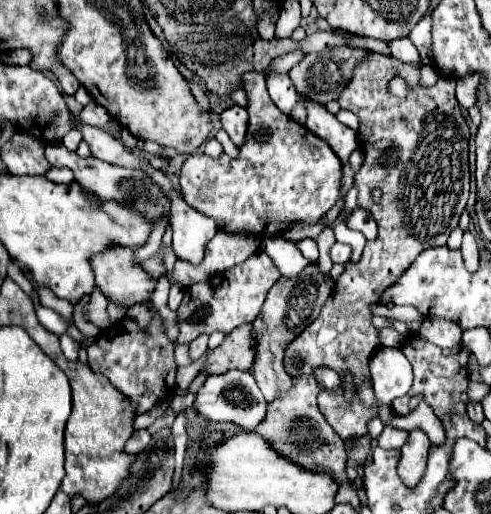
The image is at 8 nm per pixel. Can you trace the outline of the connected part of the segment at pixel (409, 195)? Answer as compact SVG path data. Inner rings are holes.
M369 53L367 61L355 69L351 83L339 97L341 109L349 109L355 115L359 115L361 127L359 127L359 141L367 149L361 149L365 155L365 161L355 175L355 185L359 187L359 207L365 207L373 213L377 225L379 225L379 237L375 241L367 241L359 265L345 265L343 275L335 281L335 289L325 301L321 315L299 335L295 341L291 341L285 349L285 369L291 375L303 375L311 373L317 365L327 365L335 369L339 375L343 371L351 371L355 375L355 383L369 375L369 357L379 347L377 329L371 325L371 303L379 303L379 293L387 289L387 285L393 285L395 279L399 279L399 273L411 265L411 261L427 247L445 245L449 239L449 233L457 227L459 217L465 209L467 197L469 197L469 161L467 161L467 143L469 143L469 127L465 119L453 119L455 113L459 113L459 105L455 99L455 81L453 79L439 79L437 85L429 89L417 87L420 81L421 65L409 65L401 63L395 57L385 57L379 53ZM394 77L407 79L407 83L413 87L413 91L405 99L391 97L387 93L387 81ZM381 189L383 197L379 203L371 201L371 191Z

